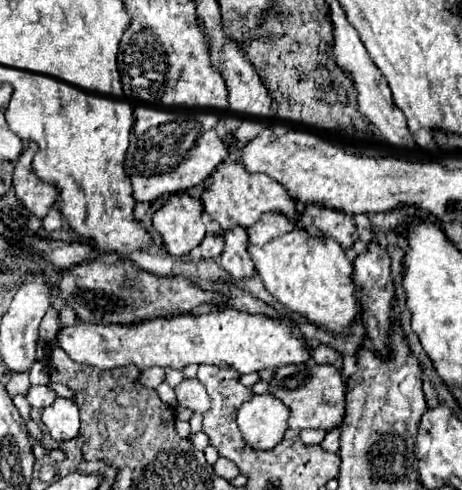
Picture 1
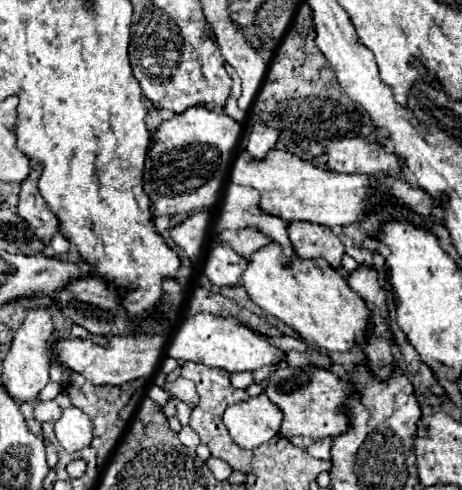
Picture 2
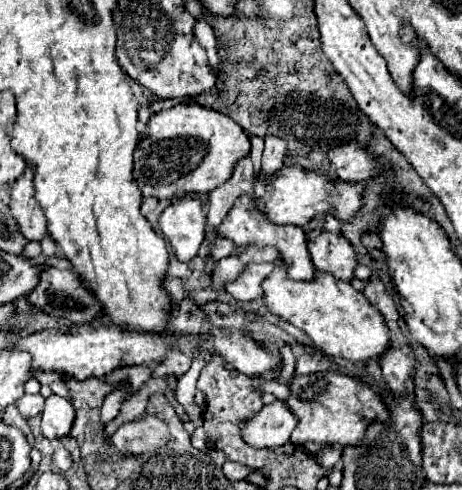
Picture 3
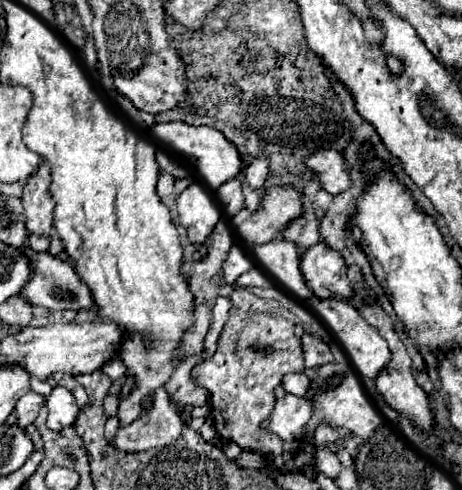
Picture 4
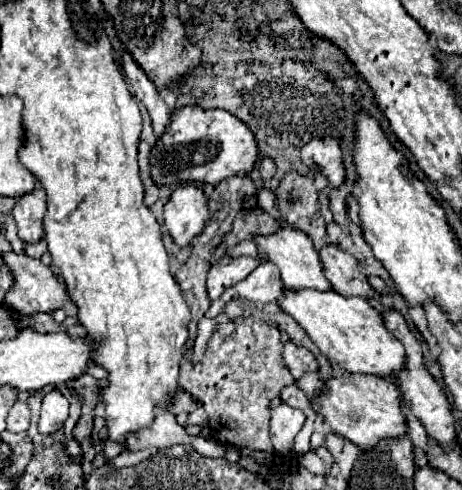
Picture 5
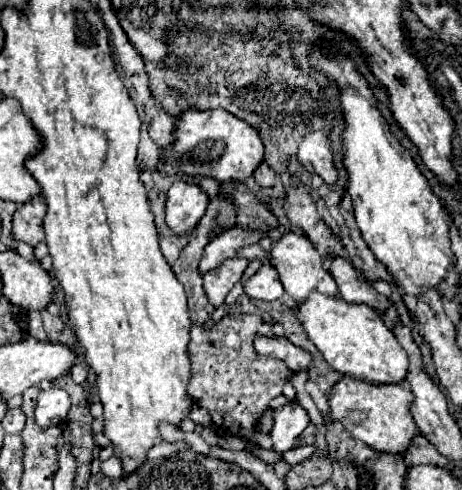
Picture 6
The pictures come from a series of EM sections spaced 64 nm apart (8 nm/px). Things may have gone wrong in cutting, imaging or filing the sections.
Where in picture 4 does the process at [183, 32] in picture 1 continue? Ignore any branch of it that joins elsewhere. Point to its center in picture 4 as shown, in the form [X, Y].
[131, 47]

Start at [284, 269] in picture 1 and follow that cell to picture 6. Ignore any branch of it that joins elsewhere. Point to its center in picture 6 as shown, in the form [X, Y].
[353, 339]

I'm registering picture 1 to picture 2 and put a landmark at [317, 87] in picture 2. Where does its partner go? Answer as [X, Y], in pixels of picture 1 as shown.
[326, 112]

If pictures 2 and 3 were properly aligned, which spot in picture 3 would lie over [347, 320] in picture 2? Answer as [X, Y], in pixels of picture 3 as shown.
[355, 324]

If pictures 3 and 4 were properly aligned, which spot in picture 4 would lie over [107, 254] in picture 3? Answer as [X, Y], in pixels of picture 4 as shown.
[117, 245]

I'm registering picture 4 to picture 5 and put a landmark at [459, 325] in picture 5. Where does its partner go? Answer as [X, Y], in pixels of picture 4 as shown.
[452, 331]

